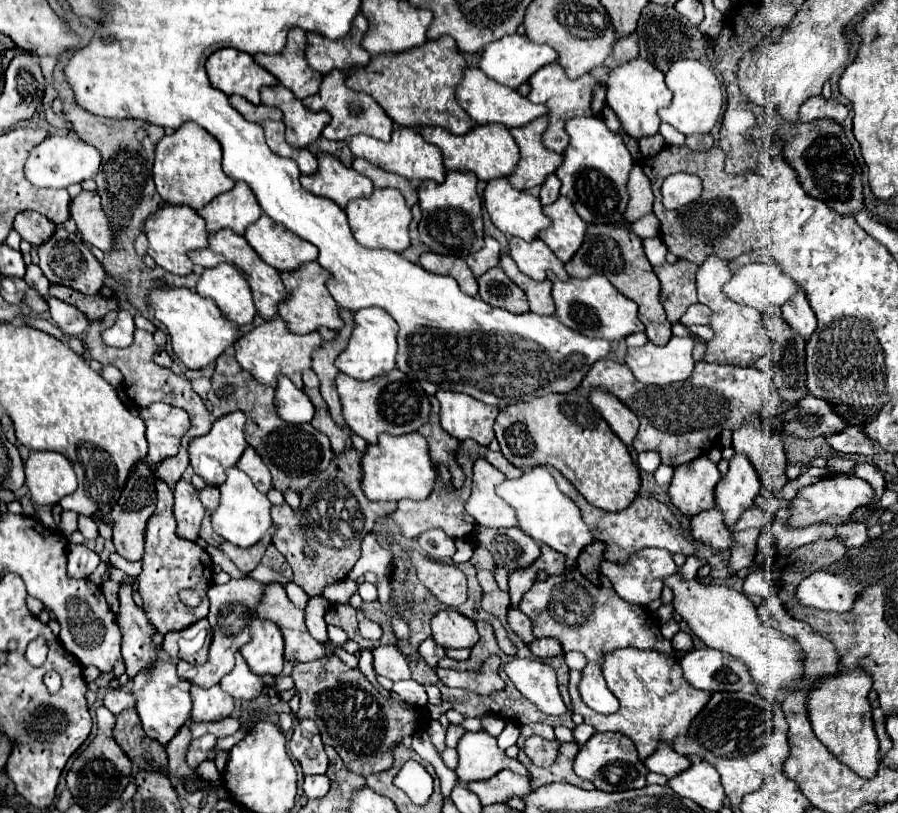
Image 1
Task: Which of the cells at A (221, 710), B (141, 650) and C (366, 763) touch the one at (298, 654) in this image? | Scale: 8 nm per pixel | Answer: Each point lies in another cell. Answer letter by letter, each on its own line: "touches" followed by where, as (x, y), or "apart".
A: apart
B: apart
C: touches (312, 660)

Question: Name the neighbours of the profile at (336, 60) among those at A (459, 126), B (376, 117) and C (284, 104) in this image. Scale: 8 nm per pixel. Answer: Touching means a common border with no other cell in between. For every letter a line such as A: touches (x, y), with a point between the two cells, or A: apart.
A: touches (359, 68)
B: touches (333, 69)
C: apart

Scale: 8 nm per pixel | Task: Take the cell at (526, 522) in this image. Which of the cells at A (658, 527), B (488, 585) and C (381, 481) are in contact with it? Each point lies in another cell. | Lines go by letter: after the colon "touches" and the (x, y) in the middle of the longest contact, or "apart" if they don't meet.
A: touches (572, 501)
B: apart
C: apart

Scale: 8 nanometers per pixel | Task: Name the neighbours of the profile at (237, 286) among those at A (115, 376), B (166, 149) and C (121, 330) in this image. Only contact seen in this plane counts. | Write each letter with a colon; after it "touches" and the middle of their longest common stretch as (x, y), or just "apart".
A: apart
B: apart
C: apart

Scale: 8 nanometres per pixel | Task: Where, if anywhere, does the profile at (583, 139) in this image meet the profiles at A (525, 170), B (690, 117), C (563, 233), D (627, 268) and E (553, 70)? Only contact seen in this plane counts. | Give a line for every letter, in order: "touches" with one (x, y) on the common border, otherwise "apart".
A: touches (560, 164)
B: apart
C: touches (574, 208)
D: touches (606, 224)
E: touches (568, 133)

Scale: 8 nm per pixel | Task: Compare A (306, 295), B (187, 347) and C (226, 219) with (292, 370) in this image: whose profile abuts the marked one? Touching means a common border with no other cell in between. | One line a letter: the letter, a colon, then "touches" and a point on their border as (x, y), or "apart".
A: touches (292, 330)
B: touches (236, 341)
C: apart

